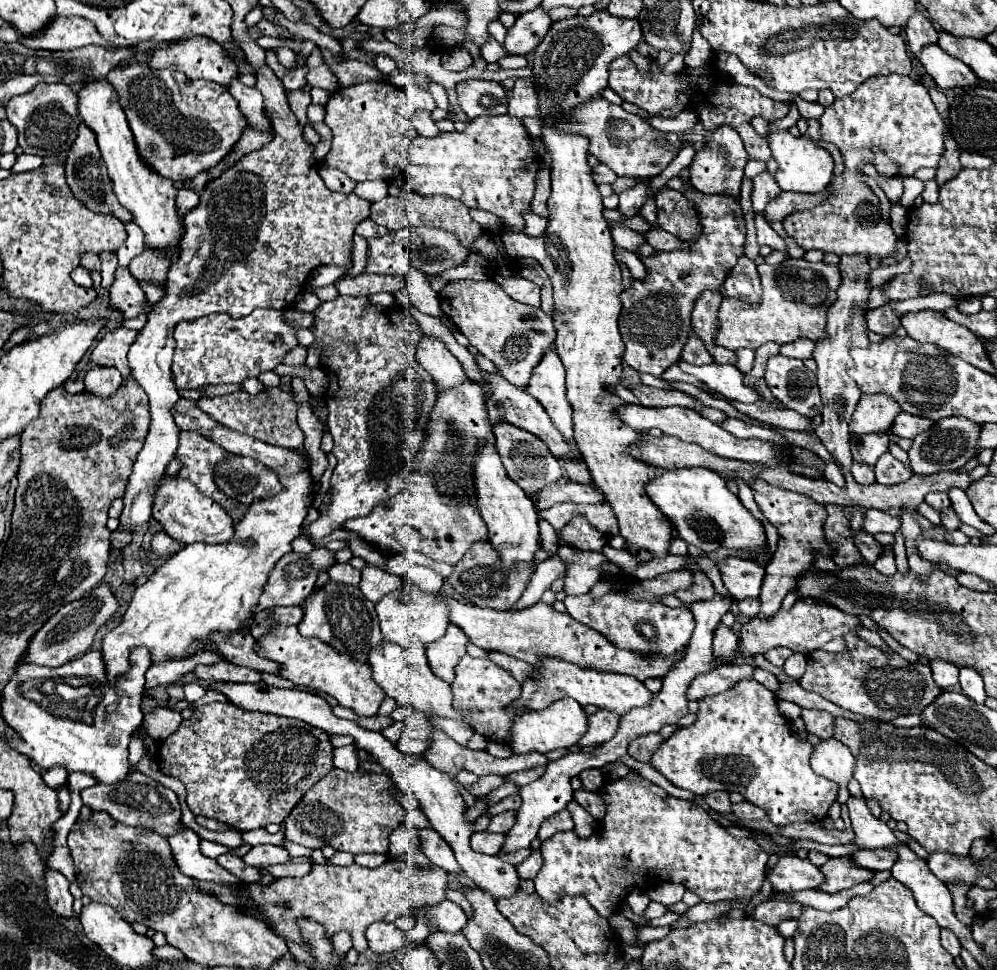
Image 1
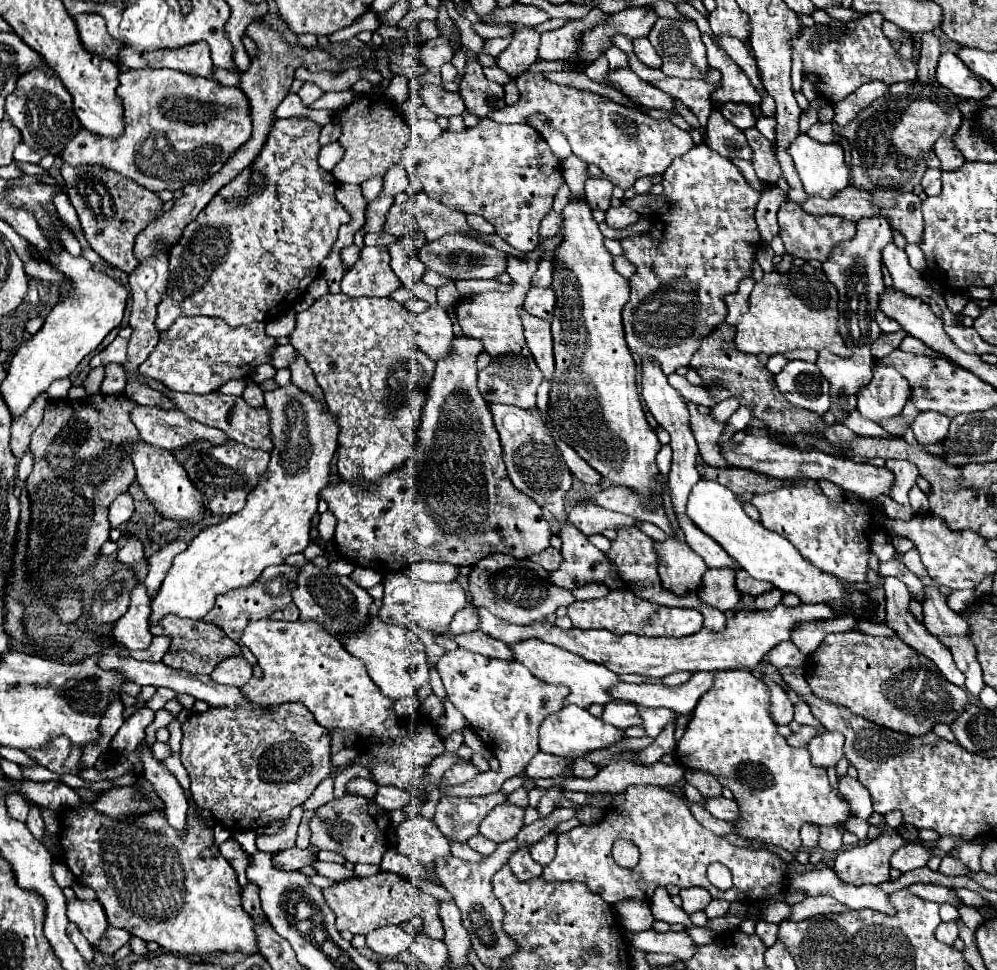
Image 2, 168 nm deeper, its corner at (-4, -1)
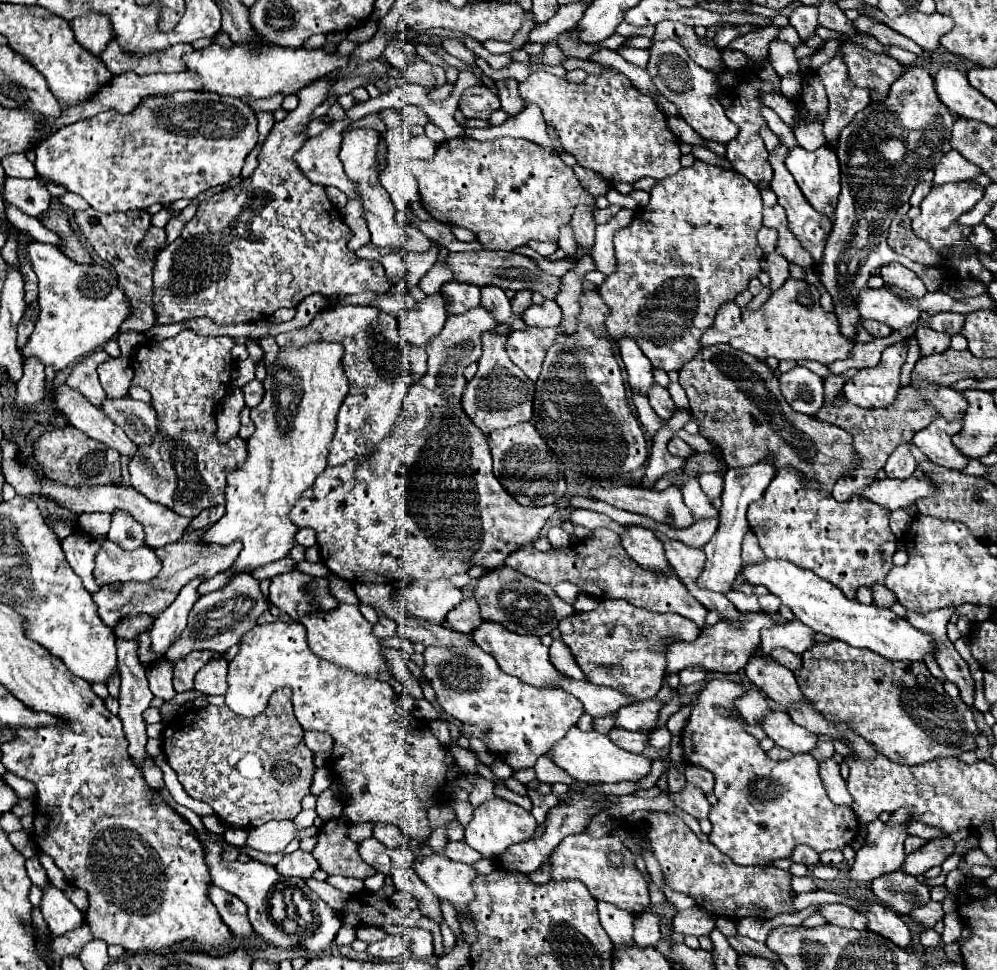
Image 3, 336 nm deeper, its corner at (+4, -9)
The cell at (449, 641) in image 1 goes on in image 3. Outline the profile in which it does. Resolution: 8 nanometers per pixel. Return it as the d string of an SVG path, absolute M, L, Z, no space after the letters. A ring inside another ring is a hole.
M462 599L458 607L454 607L446 615L446 623L460 633L472 633L474 627L482 623L482 617L478 613L478 603L474 599Z

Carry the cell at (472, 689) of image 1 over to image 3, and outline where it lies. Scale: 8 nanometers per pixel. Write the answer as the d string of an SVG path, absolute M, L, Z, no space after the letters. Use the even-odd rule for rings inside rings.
M478 645L426 647L424 677L442 709L462 723L482 727L490 753L500 755L514 771L534 767L536 759L560 741L584 713L582 703L574 695L562 689L540 689L518 681L504 673L496 659Z

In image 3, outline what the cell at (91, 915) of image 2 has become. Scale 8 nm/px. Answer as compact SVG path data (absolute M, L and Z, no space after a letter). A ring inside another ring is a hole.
M52 883L42 887L40 911L54 935L64 935L66 931L78 927L78 923L84 923L84 917L76 905L68 901L64 891L56 889Z

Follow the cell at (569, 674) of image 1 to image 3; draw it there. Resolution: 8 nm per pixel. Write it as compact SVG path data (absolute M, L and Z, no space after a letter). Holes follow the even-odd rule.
M484 621L480 623L474 633L472 633L472 641L484 649L486 653L490 653L502 671L506 671L508 675L514 675L518 677L520 681L526 681L528 685L534 685L534 687L554 687L554 683L564 677L562 673L558 673L554 669L554 665L550 663L550 657L548 657L548 647L544 647L540 643L540 639L534 639L534 637L526 637L526 635L518 635L518 633L510 633L506 627L502 627L500 623L494 623L494 621Z

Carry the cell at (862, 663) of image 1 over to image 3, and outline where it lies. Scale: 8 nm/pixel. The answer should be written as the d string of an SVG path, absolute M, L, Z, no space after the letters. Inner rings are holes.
M828 641L828 643L814 643L808 651L802 653L802 667L798 671L794 671L794 677L796 677L796 683L802 691L802 697L806 701L810 701L814 705L814 709L828 721L834 721L834 723L846 723L856 735L860 735L862 739L866 739L868 743L872 743L876 747L876 751L884 757L888 757L890 761L896 761L896 763L902 763L902 765L920 765L920 763L926 763L926 761L932 761L936 757L958 757L962 755L964 751L974 751L976 749L976 735L978 735L978 727L976 727L976 721L974 721L974 715L970 711L970 707L966 707L966 703L962 703L962 699L952 699L944 687L942 687L942 681L934 679L930 675L930 671L926 669L924 663L906 663L906 661L888 661L888 659L882 659L880 655L874 655L872 651L864 651L864 649L858 649L858 647L850 647L848 643L842 643L842 641Z

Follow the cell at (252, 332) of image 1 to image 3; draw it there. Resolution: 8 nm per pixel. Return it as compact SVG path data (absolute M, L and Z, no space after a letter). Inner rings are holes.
M184 329L176 337L164 341L144 341L142 347L130 357L134 379L132 385L144 387L152 395L152 407L158 415L158 433L148 445L140 445L134 459L128 463L130 485L142 493L146 499L160 503L178 515L196 517L200 511L224 505L224 489L226 475L232 471L242 459L246 459L246 443L240 437L232 437L222 443L216 439L216 407L218 399L224 397L232 387L232 369L234 361L230 357L230 349L234 347L232 337L200 337L190 329Z

